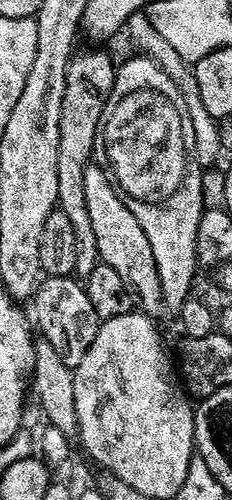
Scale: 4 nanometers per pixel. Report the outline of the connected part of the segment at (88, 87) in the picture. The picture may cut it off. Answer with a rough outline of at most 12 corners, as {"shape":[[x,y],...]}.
{"shape":[[107,52],[67,71],[58,211],[77,233],[75,276],[101,263],[85,202],[101,114],[115,85]]}

